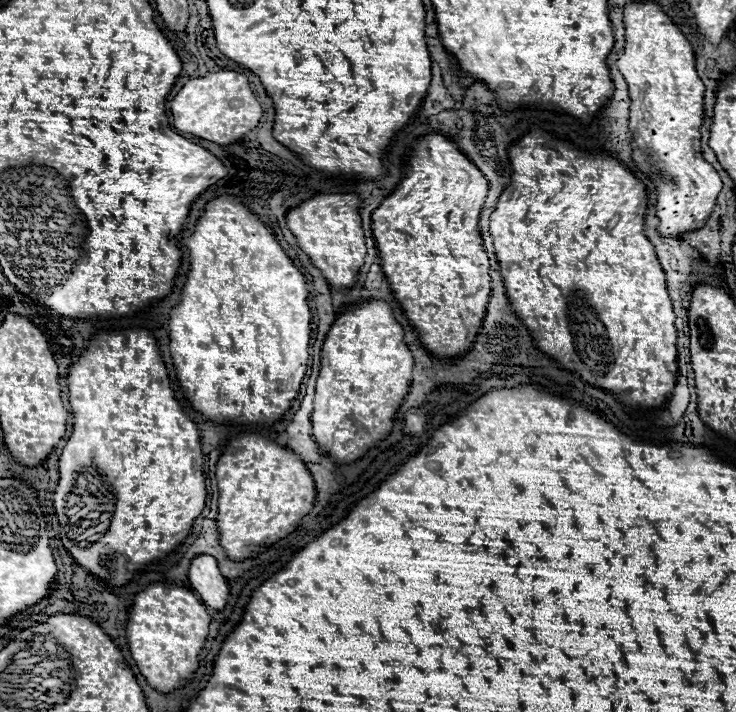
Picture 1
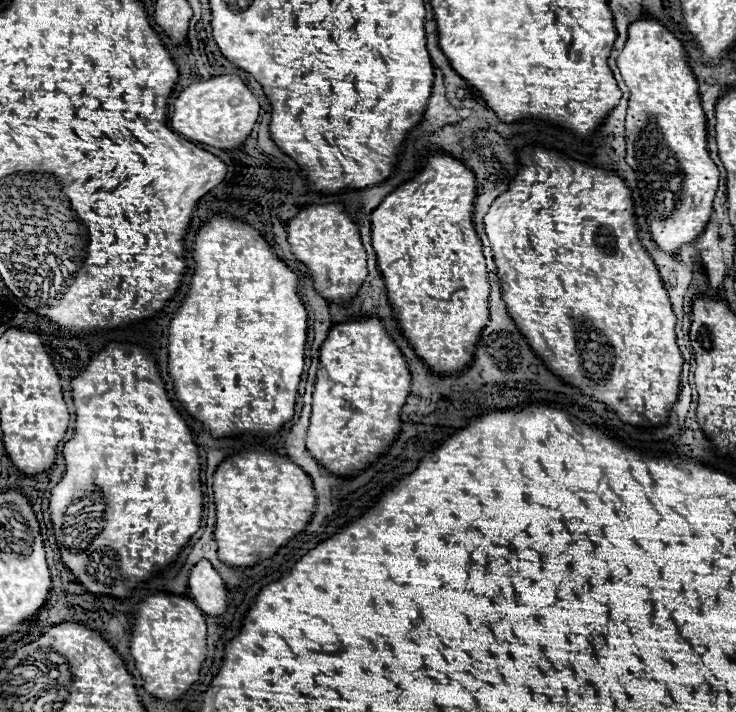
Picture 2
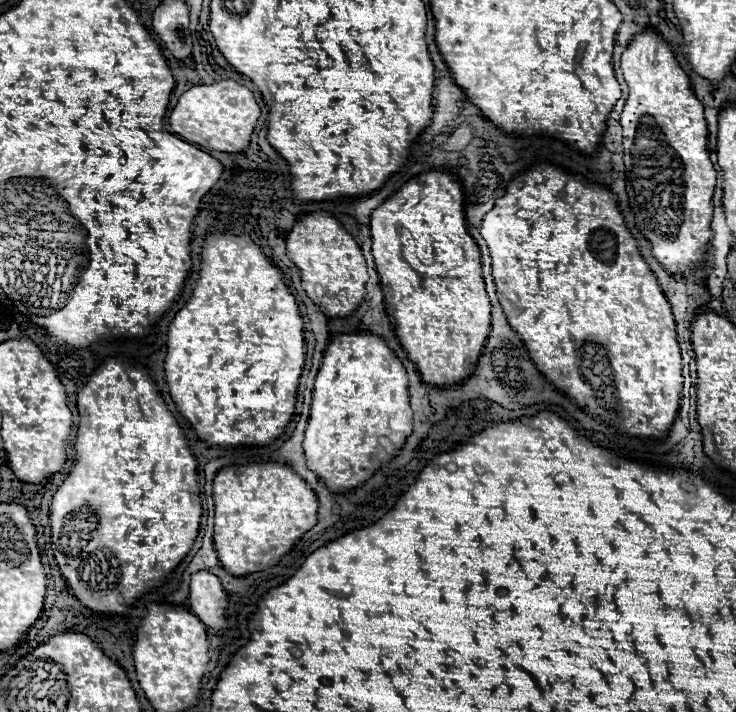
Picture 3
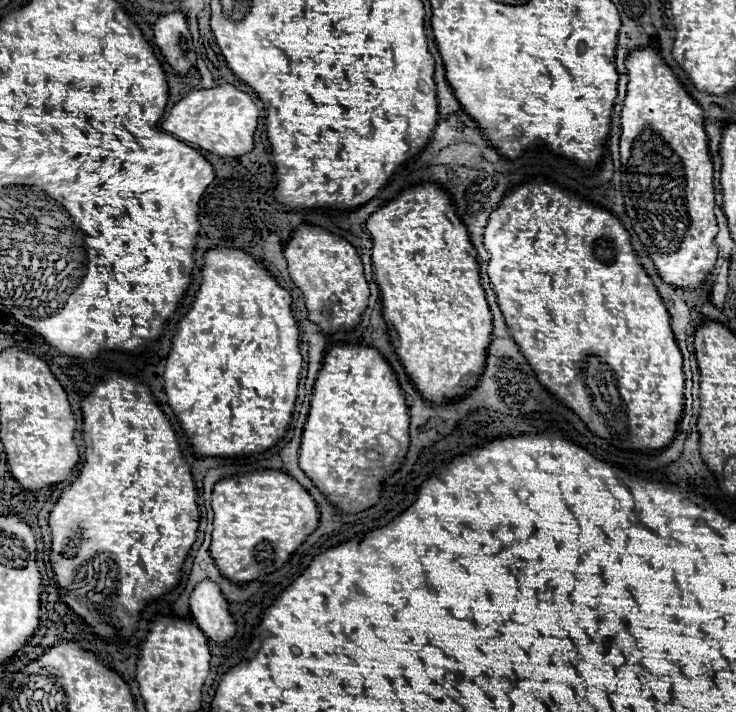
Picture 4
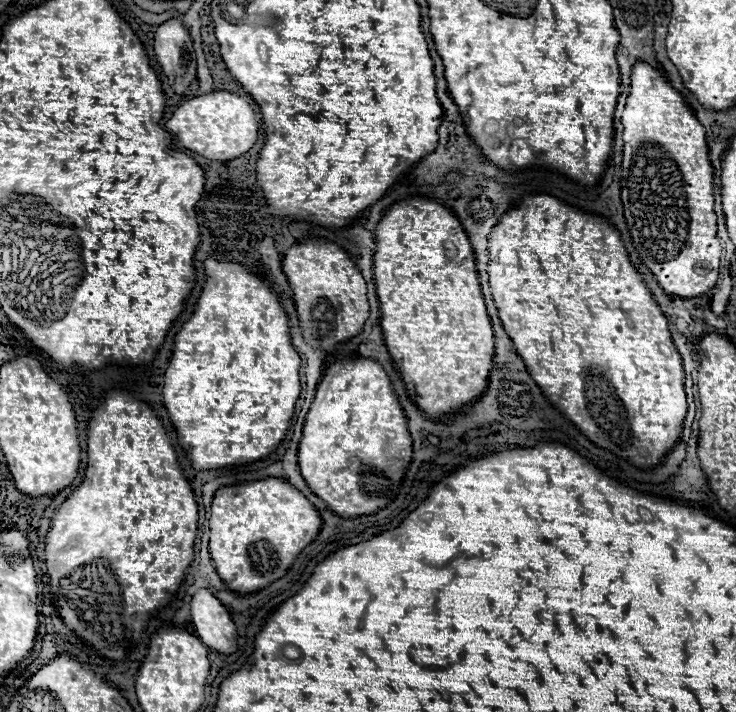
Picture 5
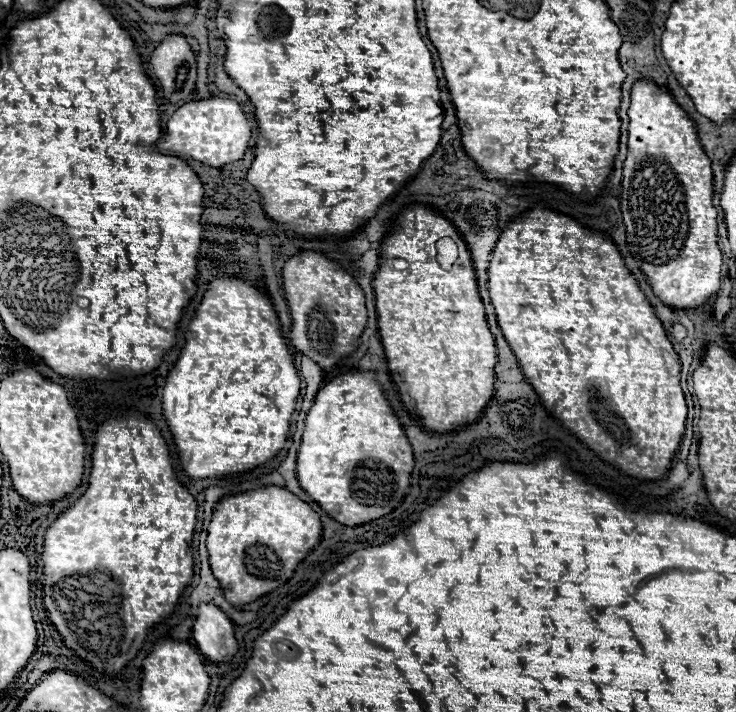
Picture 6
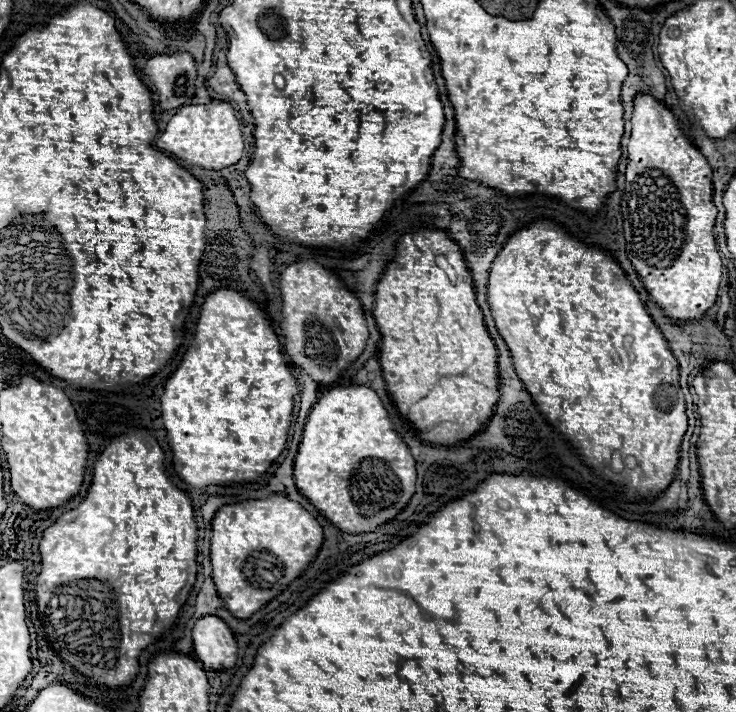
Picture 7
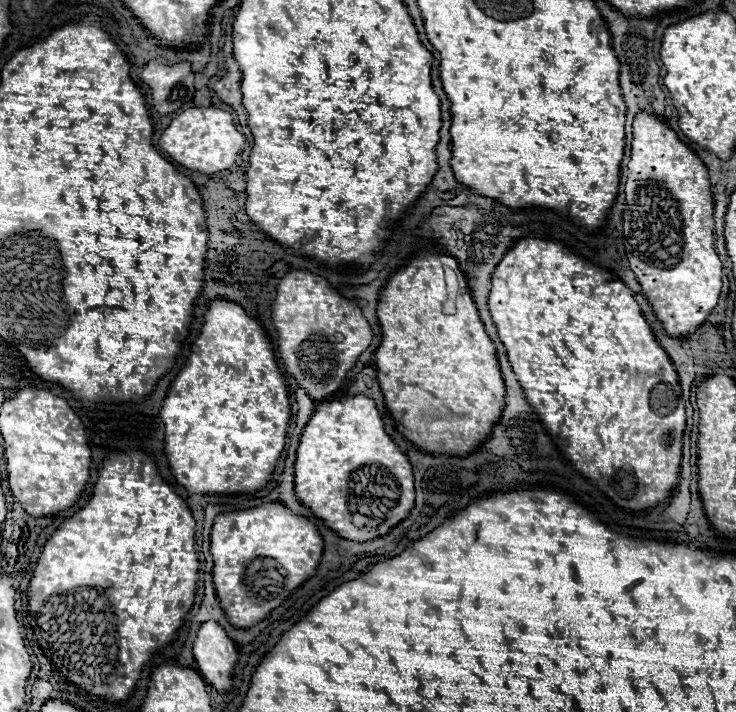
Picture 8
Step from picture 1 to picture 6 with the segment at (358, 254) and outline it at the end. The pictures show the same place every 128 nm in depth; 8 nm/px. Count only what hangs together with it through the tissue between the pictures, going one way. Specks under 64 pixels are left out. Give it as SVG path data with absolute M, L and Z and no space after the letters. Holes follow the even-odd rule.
M304 250L284 264L282 282L292 314L290 344L296 352L302 352L318 366L328 370L358 348L358 340L366 328L368 312L364 290L354 276L350 276L324 254Z

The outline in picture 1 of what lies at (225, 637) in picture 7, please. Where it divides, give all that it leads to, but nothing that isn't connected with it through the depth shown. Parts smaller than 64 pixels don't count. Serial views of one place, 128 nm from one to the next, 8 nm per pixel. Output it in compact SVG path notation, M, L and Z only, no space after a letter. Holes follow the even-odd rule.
M200 554L190 564L190 586L206 606L222 610L228 600L228 582L218 570L218 562L210 554Z

